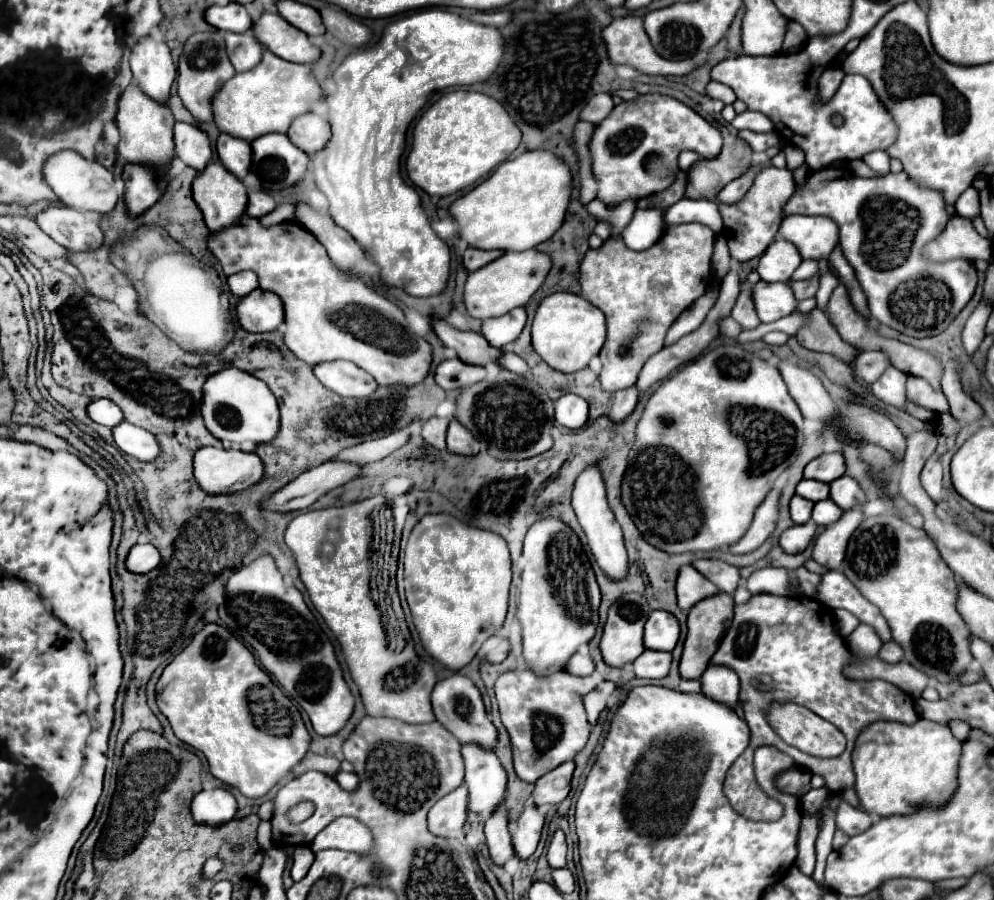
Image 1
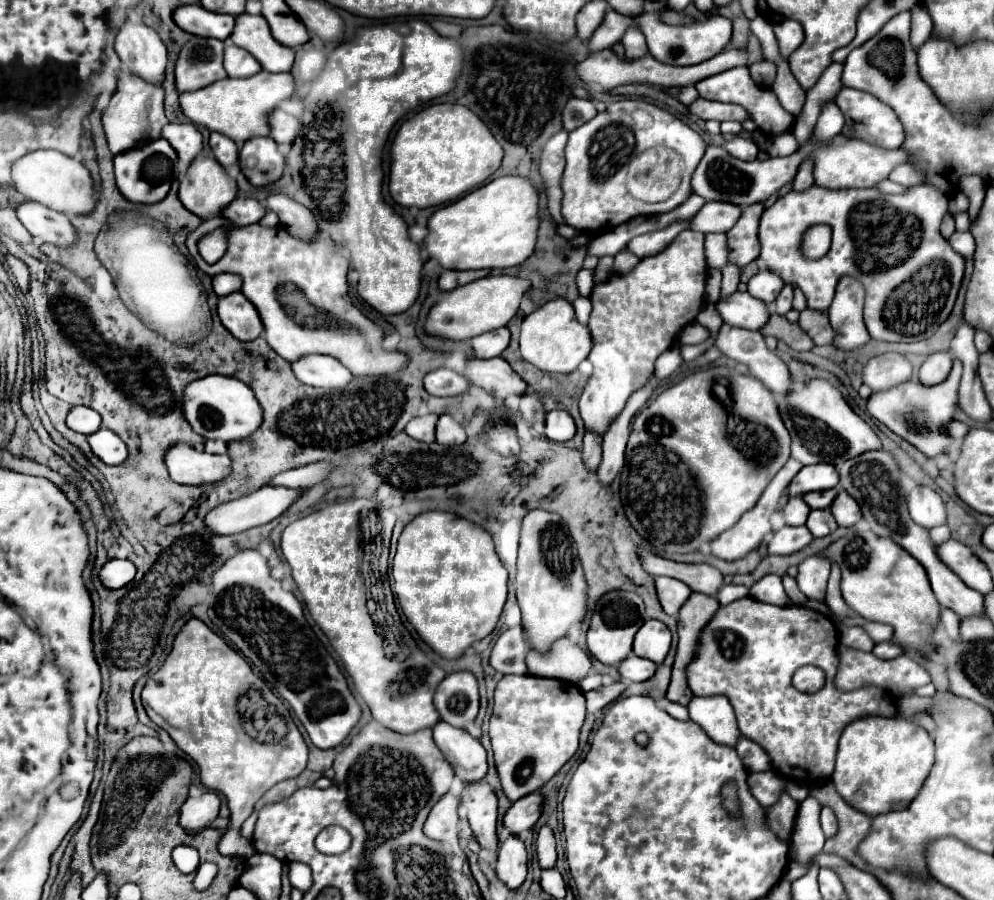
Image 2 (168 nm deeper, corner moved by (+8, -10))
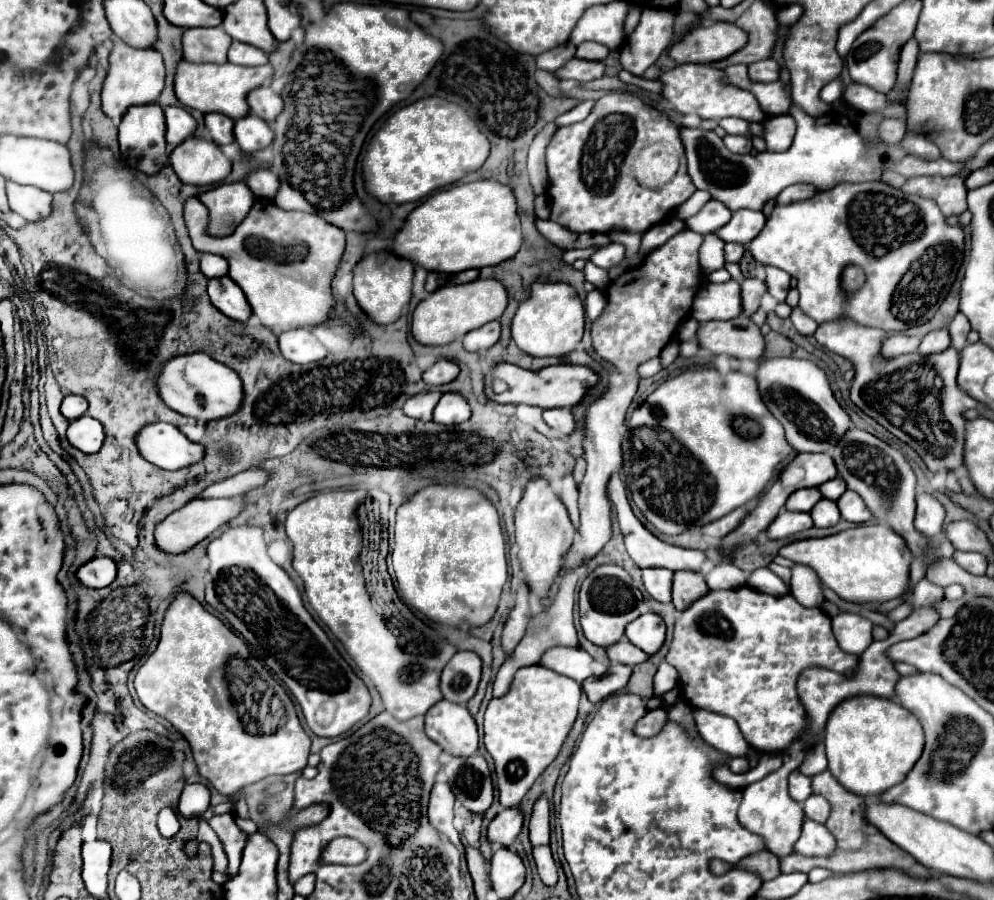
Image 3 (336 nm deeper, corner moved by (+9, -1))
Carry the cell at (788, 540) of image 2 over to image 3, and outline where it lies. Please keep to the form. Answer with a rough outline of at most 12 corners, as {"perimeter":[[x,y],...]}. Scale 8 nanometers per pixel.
{"perimeter":[[781,510],[767,528],[769,540],[781,540],[809,530],[813,520],[805,512]]}

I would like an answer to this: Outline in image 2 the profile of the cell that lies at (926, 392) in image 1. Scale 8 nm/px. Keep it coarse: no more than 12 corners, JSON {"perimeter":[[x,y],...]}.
{"perimeter":[[952,420],[948,435],[962,439],[970,427],[962,421]]}

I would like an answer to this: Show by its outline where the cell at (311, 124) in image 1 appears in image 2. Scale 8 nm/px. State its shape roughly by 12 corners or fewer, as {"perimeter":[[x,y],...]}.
{"perimeter":[[282,109],[268,113],[270,137],[290,145],[300,121]]}

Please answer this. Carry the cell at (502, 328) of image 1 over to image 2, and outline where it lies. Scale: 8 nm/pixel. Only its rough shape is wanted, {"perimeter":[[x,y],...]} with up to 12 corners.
{"perimeter":[[506,327],[472,339],[476,359],[498,357],[510,341]]}

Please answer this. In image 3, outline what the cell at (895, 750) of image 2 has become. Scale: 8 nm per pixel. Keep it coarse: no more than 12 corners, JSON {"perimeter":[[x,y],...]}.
{"perimeter":[[853,696],[825,726],[829,772],[863,798],[899,784],[923,728],[893,700]]}

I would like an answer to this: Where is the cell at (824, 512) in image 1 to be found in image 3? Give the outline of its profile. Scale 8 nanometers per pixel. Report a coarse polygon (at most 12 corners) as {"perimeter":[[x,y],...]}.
{"perimeter":[[819,500],[809,512],[817,528],[835,526],[841,516],[833,500]]}

